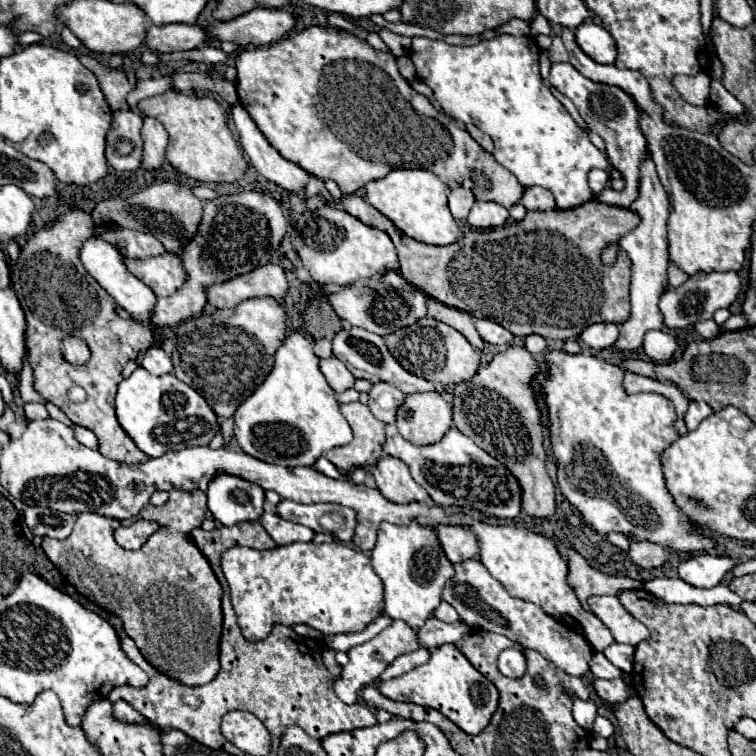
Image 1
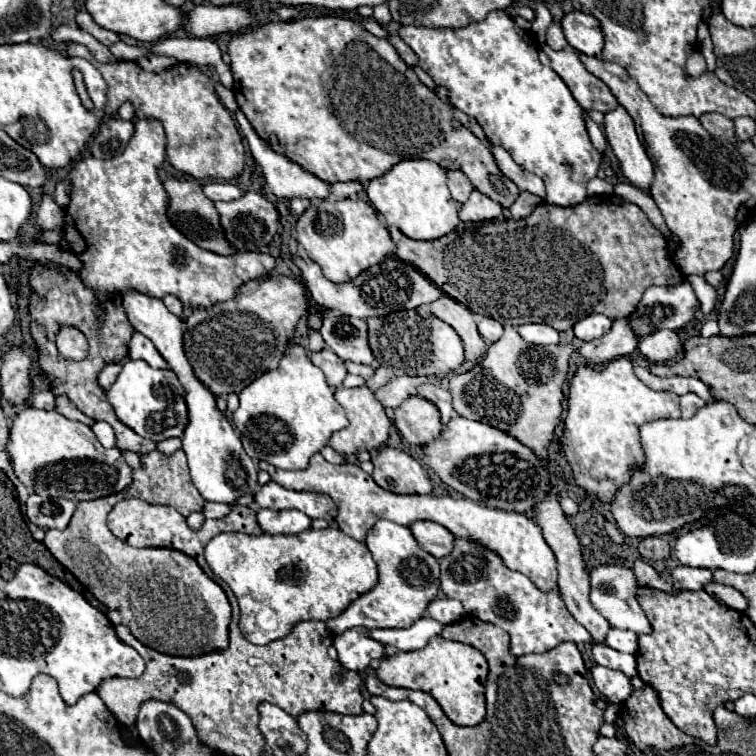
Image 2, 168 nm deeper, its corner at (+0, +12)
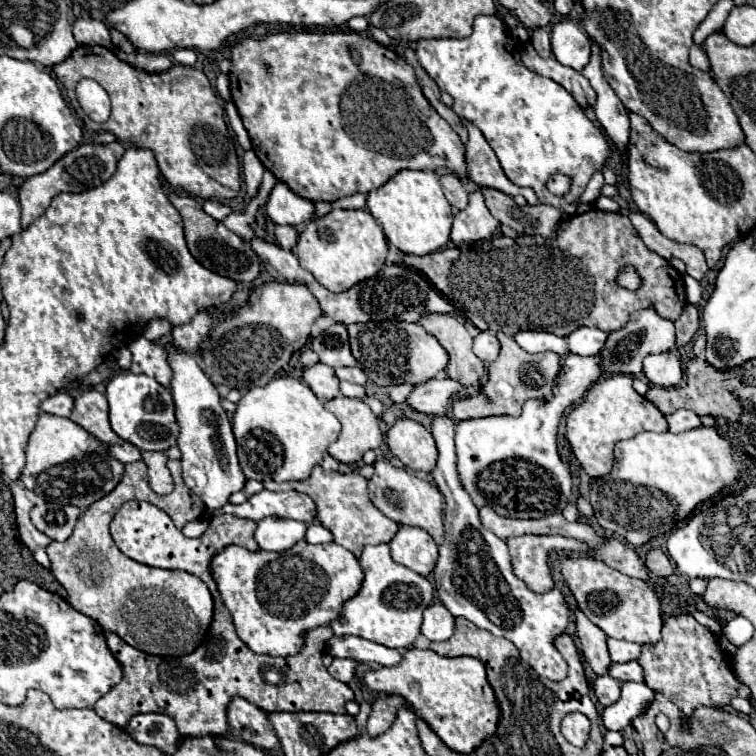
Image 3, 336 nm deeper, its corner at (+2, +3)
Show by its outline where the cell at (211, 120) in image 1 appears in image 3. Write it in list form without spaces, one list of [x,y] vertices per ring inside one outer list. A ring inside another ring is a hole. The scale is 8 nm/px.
[[[100,45],[76,47],[70,57],[54,65],[52,71],[64,85],[72,107],[76,83],[80,79],[94,79],[100,83],[112,101],[112,113],[104,123],[86,123],[86,115],[78,113],[86,129],[110,131],[118,141],[152,151],[160,173],[170,185],[182,187],[190,195],[202,199],[234,199],[238,195],[242,179],[234,139],[232,135],[228,139],[224,109],[202,71],[186,65],[172,65],[162,73],[146,73],[120,61],[112,51]],[[150,83],[152,93],[148,93]]]

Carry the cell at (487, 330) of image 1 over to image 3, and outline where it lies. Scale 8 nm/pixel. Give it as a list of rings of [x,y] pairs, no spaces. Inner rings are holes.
[[[480,331],[474,337],[474,355],[480,357],[484,363],[492,363],[498,359],[500,353],[500,343],[494,333],[490,331]]]

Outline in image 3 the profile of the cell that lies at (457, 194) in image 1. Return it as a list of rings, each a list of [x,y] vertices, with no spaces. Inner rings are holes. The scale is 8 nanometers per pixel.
[[[442,173],[440,185],[442,185],[444,195],[446,195],[446,199],[448,199],[448,203],[452,207],[464,209],[468,205],[468,193],[470,193],[470,189],[454,173]]]

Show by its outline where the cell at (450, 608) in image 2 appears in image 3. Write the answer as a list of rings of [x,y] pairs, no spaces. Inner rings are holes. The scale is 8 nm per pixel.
[[[436,603],[424,609],[424,619],[422,619],[422,635],[428,641],[446,641],[454,633],[454,617],[452,613]]]

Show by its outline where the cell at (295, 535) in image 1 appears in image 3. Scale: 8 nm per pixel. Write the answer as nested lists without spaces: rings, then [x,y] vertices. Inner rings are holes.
[[[266,517],[258,523],[254,533],[256,543],[264,551],[286,551],[304,539],[306,523],[294,519],[280,519],[280,517]]]

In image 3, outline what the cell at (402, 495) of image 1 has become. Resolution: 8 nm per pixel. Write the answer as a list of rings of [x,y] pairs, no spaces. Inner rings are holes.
[[[378,459],[374,463],[374,477],[368,481],[368,495],[372,503],[390,519],[398,521],[400,525],[416,525],[432,535],[432,539],[440,545],[444,541],[444,527],[442,527],[442,507],[444,497],[442,493],[428,481],[418,479],[416,475],[408,473],[404,467],[394,467],[386,459]]]

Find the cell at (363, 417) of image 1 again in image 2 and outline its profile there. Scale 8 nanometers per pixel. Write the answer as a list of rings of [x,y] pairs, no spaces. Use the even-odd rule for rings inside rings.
[[[362,386],[362,388],[336,388],[334,392],[338,404],[346,410],[346,416],[350,420],[350,424],[344,428],[344,430],[338,430],[330,436],[330,442],[328,446],[332,446],[338,454],[342,456],[352,456],[352,454],[358,454],[360,450],[378,450],[384,446],[384,442],[388,440],[388,432],[390,432],[390,426],[392,422],[388,422],[388,416],[384,414],[384,408],[378,404],[378,400],[374,398],[374,394]]]

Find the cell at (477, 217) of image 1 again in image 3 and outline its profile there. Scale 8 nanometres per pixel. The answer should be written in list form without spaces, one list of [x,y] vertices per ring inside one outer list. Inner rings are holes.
[[[480,189],[470,193],[470,203],[466,209],[458,211],[458,215],[452,221],[450,239],[454,245],[468,243],[468,241],[480,241],[488,239],[496,233],[500,223],[490,215],[490,211],[484,205],[484,197]]]

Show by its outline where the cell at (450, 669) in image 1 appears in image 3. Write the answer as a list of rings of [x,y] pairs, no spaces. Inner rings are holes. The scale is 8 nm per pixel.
[[[414,647],[402,655],[398,665],[368,671],[364,681],[376,693],[406,699],[416,715],[454,753],[474,753],[486,737],[496,733],[500,721],[498,699],[486,679],[486,667],[474,657],[440,657],[430,649]]]

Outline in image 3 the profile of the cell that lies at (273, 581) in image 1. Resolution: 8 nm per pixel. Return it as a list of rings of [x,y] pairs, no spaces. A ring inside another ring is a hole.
[[[304,539],[282,553],[270,553],[270,551],[252,553],[248,549],[230,545],[212,559],[212,573],[218,583],[222,601],[232,613],[240,639],[254,653],[264,653],[272,657],[296,655],[304,645],[306,633],[320,625],[330,625],[330,621],[338,617],[342,603],[354,597],[354,593],[358,593],[364,577],[364,571],[358,559],[342,545],[336,545],[336,543],[310,545]]]

